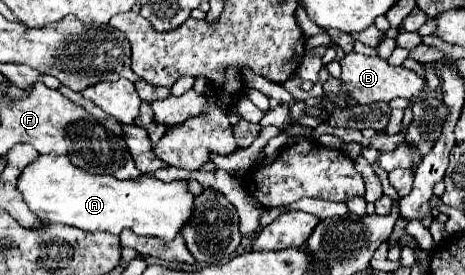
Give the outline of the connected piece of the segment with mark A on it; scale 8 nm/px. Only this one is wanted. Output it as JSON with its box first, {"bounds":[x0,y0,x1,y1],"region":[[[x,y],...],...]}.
{"bounds":[17,155,193,239],"region":[[[39,155],[21,173],[17,189],[23,195],[23,201],[29,205],[29,209],[33,213],[37,213],[37,217],[41,221],[73,225],[83,231],[109,231],[109,233],[119,235],[123,229],[133,229],[137,235],[173,239],[179,233],[179,229],[191,219],[191,211],[193,211],[193,193],[187,189],[185,181],[175,179],[171,183],[163,183],[149,175],[143,175],[139,179],[119,181],[111,175],[87,173],[87,171],[75,167],[65,155]]]}

